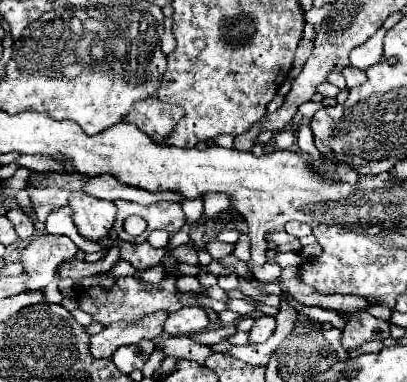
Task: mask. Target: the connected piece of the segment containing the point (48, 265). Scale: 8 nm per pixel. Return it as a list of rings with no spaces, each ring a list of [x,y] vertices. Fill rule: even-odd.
[[[43,234],[27,244],[19,258],[27,274],[25,292],[45,288],[55,278],[59,264],[69,260],[69,256],[75,256],[77,250],[79,248],[71,238],[59,234]]]

